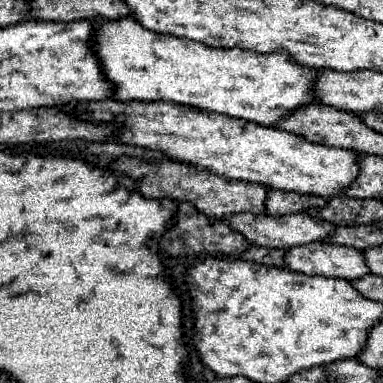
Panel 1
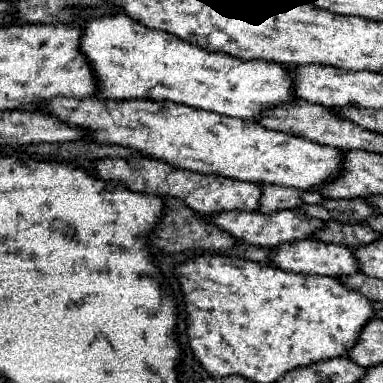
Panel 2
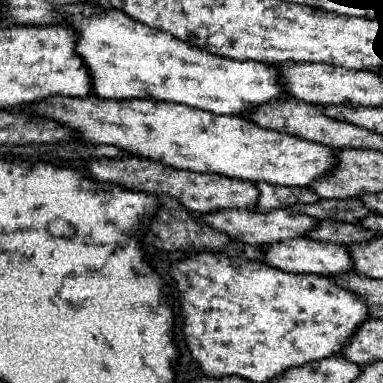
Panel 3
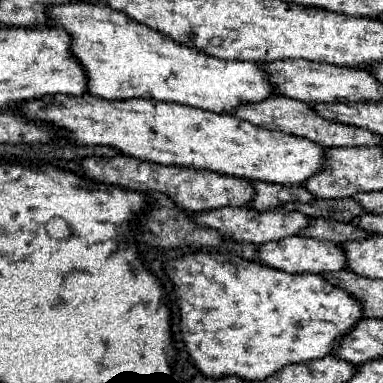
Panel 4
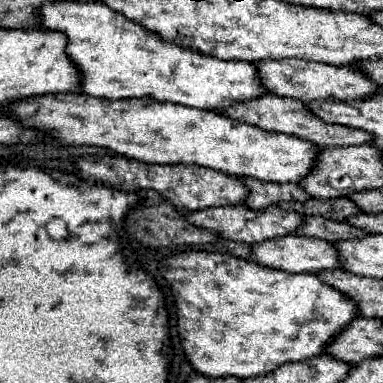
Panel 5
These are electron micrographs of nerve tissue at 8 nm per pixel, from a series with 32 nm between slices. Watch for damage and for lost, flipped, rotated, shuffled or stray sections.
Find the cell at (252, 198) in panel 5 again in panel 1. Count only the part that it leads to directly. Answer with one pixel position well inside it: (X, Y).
(277, 203)

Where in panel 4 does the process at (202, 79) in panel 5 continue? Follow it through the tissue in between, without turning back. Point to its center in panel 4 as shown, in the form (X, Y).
(122, 59)

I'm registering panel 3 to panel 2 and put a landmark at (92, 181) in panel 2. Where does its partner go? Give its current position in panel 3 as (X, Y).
(92, 181)

